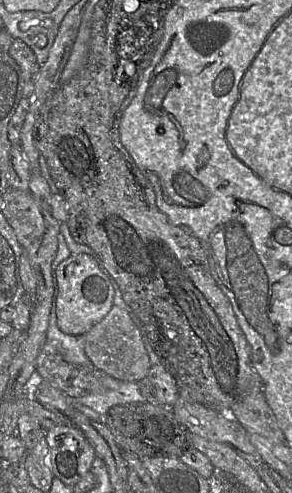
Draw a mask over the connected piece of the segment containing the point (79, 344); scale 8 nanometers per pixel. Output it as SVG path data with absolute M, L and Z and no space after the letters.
M57 291L53 293L52 297L51 313L47 329L47 342L50 345L55 345L56 349L67 362L84 369L96 369L86 355L84 335L68 335L59 329L56 316L56 299Z

